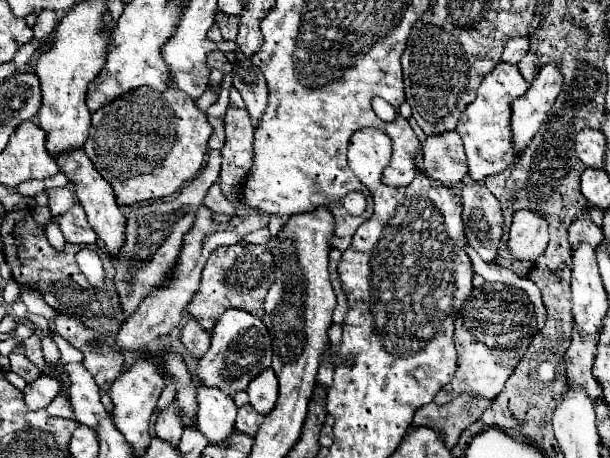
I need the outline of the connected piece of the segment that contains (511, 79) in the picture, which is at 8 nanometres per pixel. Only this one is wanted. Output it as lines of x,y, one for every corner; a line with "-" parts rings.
501,62
499,66
493,68
491,74
487,74
477,90
477,98
467,106
463,116
459,118
457,132
463,138
465,144
465,154
467,154
467,166
469,166
469,176
477,182
483,180
485,176
499,174
505,170
513,160
515,152
511,148
511,102
527,92
527,84
515,64

